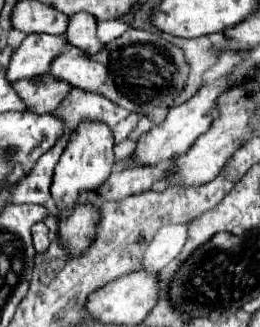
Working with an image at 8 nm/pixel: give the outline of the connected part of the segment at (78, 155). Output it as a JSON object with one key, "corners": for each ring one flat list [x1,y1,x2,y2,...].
{"corners":[[82,122,56,166,50,192,58,208,58,240,64,244,68,256,80,256,92,242,92,232,96,232,96,224,100,222,100,210,98,204,80,204,80,192,92,192,92,188,100,188,100,184,108,180,114,166,112,148,114,138,108,126,100,122]]}

